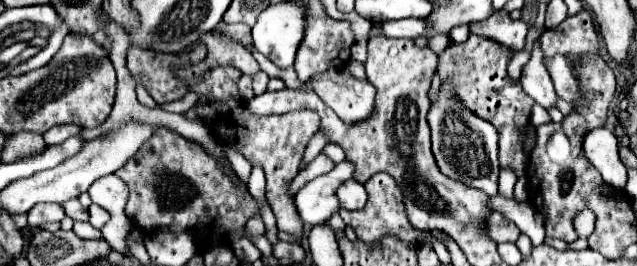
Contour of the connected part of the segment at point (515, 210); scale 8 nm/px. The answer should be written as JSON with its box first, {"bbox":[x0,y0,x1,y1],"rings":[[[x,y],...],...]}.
{"bbox":[490,195,544,245],"rings":[[[500,195],[490,199],[490,207],[494,211],[504,213],[508,219],[516,223],[516,227],[532,239],[532,245],[544,243],[544,215],[536,213],[536,209],[530,203],[520,203],[514,199],[504,199]]]}

